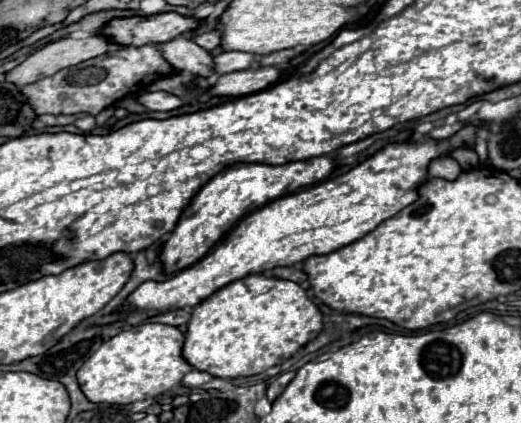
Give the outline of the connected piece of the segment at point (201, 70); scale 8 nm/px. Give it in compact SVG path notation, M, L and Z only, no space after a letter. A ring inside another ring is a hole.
M177 36L165 44L161 44L163 58L175 68L185 70L197 76L209 76L213 74L213 56L205 52L201 46L193 44L185 36Z

